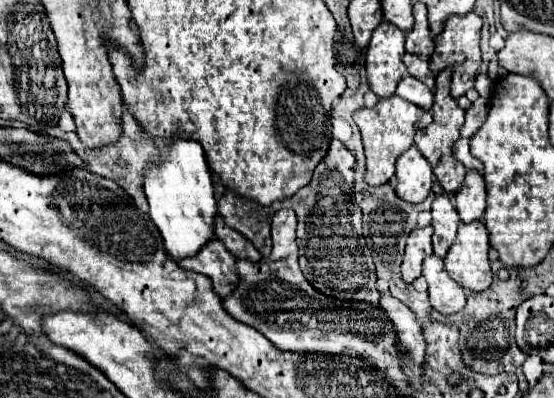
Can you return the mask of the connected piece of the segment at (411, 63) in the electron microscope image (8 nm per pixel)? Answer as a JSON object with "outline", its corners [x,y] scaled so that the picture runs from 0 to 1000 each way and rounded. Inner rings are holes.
{"outline":[[[733,133],[733,138],[726,143],[726,153],[729,153],[729,163],[733,163],[733,173],[736,173],[736,183],[740,183],[744,193],[758,198],[773,224],[783,224],[783,198],[787,198],[787,188],[776,178],[776,158],[773,158],[773,153],[765,153],[765,148],[758,148],[758,143],[747,143],[747,138],[740,138],[740,133]]]}

